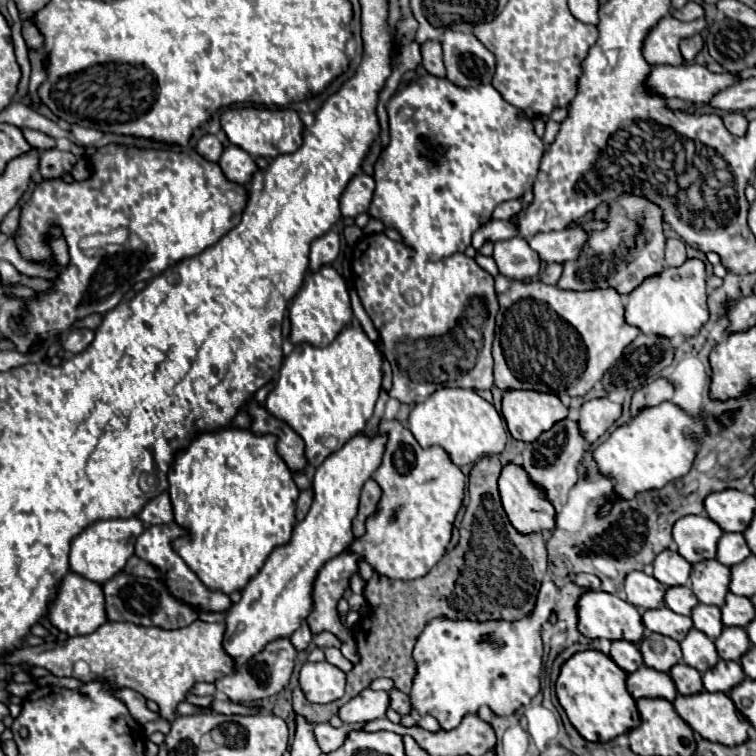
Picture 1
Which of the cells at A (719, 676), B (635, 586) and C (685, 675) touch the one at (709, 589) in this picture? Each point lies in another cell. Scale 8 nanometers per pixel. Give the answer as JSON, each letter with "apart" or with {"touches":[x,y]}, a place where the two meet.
{"A":"apart","B":"apart","C":"apart"}

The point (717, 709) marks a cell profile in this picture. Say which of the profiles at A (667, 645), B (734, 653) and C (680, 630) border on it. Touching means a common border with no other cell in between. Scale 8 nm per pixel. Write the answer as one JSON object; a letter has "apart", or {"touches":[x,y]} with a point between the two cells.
{"A":"apart","B":"apart","C":"apart"}

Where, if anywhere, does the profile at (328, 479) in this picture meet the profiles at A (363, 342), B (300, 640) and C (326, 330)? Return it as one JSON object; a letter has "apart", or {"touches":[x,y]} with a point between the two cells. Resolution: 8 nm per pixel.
{"A":{"touches":[336,450]},"B":{"touches":[296,628]},"C":"apart"}

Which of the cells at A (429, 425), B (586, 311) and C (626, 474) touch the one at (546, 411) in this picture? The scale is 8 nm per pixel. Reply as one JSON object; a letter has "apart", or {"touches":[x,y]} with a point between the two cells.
{"A":{"touches":[505,423]},"B":{"touches":[532,391]},"C":"apart"}

